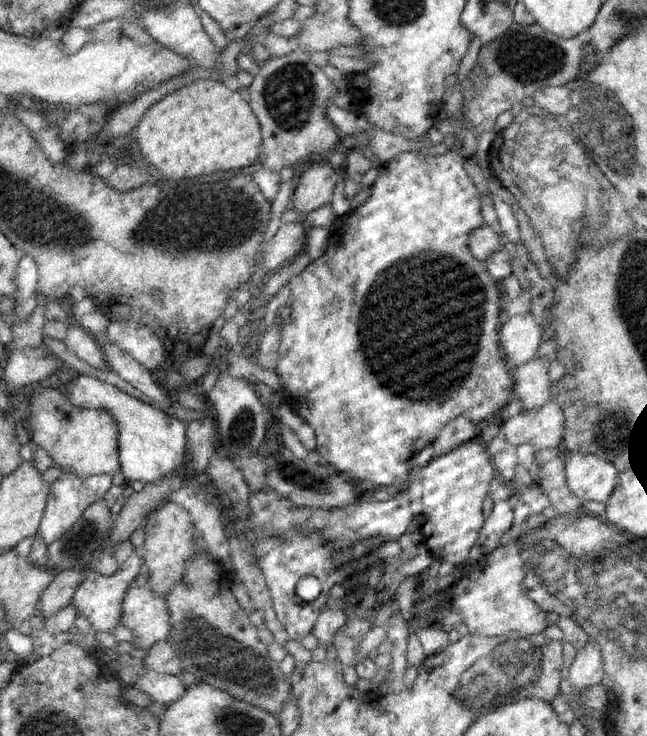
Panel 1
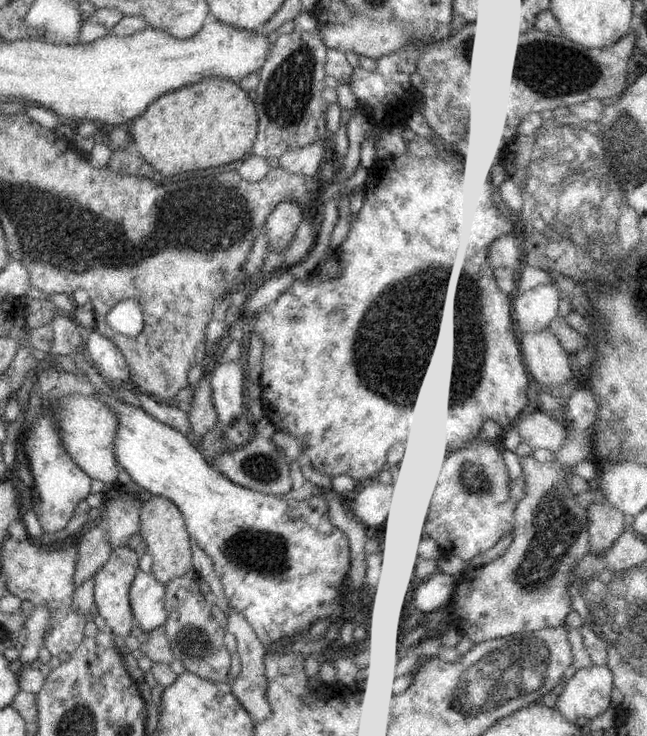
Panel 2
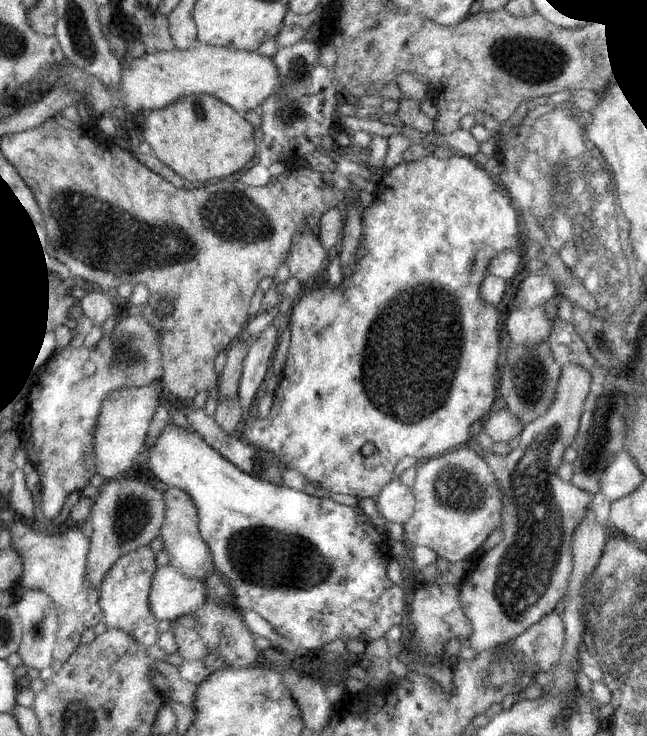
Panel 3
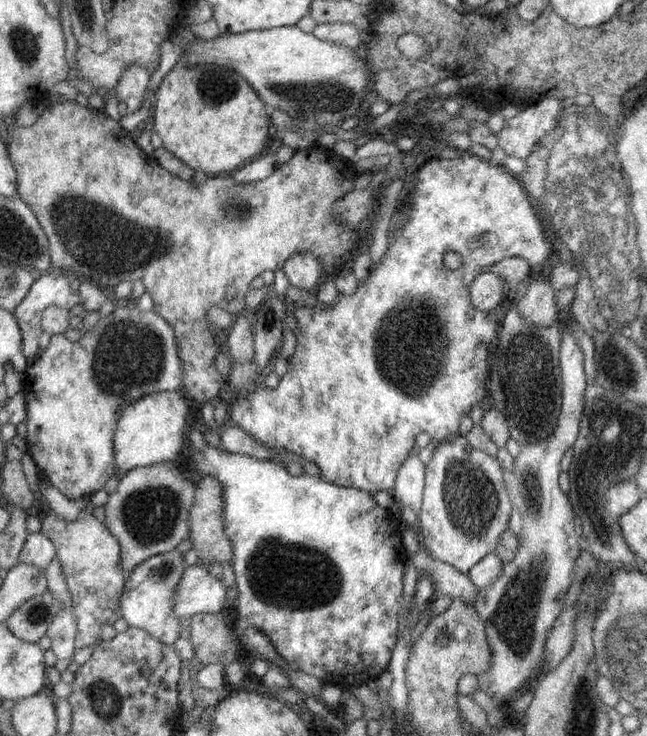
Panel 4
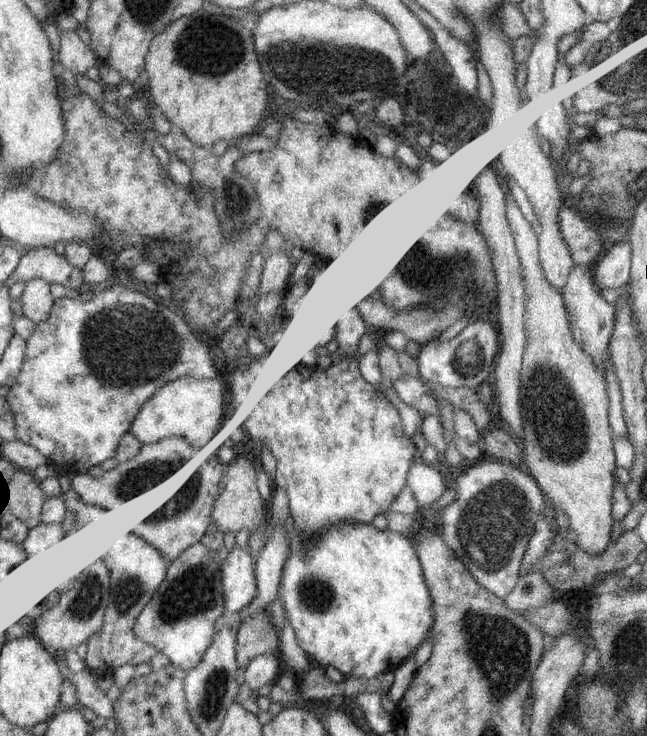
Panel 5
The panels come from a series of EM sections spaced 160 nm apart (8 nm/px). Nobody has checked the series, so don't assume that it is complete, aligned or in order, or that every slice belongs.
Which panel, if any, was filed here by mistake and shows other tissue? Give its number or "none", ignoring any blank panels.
none

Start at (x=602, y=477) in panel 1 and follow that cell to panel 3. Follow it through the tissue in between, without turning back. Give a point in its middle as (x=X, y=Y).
(x=623, y=476)

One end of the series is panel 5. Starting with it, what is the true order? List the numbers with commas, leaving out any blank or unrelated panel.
5, 4, 3, 2, 1

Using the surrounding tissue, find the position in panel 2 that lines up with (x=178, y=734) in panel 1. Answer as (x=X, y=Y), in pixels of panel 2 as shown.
(x=160, y=722)

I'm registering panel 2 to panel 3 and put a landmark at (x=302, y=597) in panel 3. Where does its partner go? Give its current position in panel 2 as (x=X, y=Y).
(x=271, y=600)

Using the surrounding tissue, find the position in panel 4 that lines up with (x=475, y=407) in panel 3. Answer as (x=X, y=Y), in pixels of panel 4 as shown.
(x=478, y=398)

